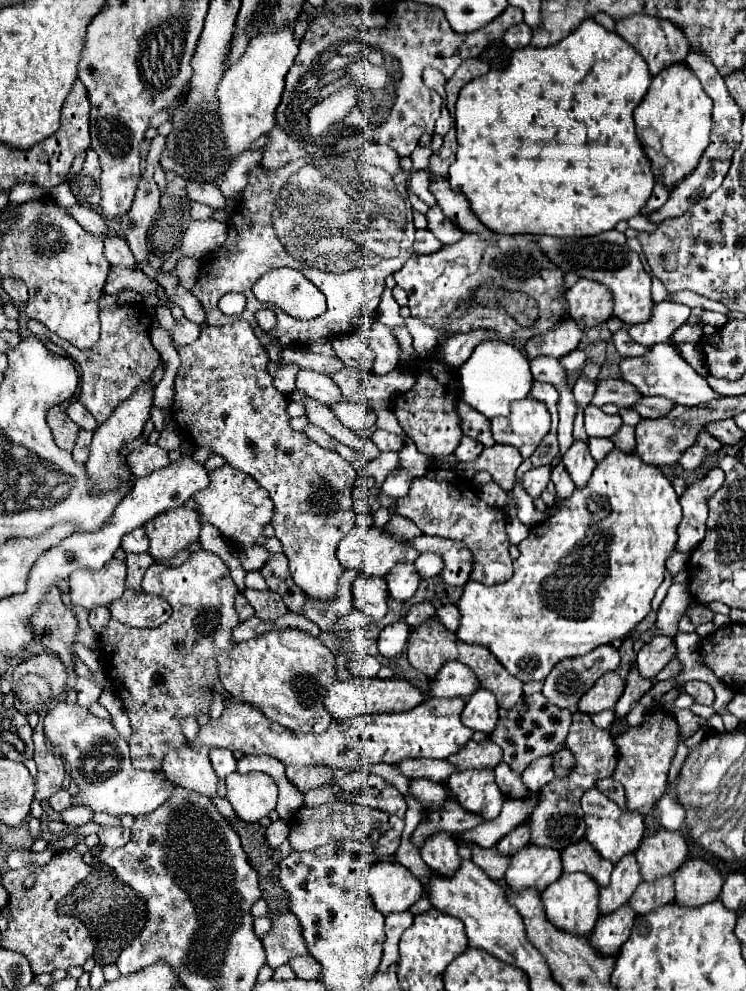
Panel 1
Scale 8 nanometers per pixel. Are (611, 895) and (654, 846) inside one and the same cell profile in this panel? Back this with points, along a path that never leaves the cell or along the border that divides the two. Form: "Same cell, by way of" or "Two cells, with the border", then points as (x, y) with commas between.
Two cells, with the border (635, 853), (635, 859), (637, 860), (640, 876), (642, 877), (643, 881)

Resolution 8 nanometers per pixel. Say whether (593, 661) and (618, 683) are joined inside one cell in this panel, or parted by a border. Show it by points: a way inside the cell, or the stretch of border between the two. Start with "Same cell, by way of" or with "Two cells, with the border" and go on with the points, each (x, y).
Two cells, with the border (586, 692), (589, 692), (590, 688), (593, 688), (594, 684), (597, 684), (597, 681), (601, 679), (602, 676), (605, 676), (608, 672), (616, 671)

